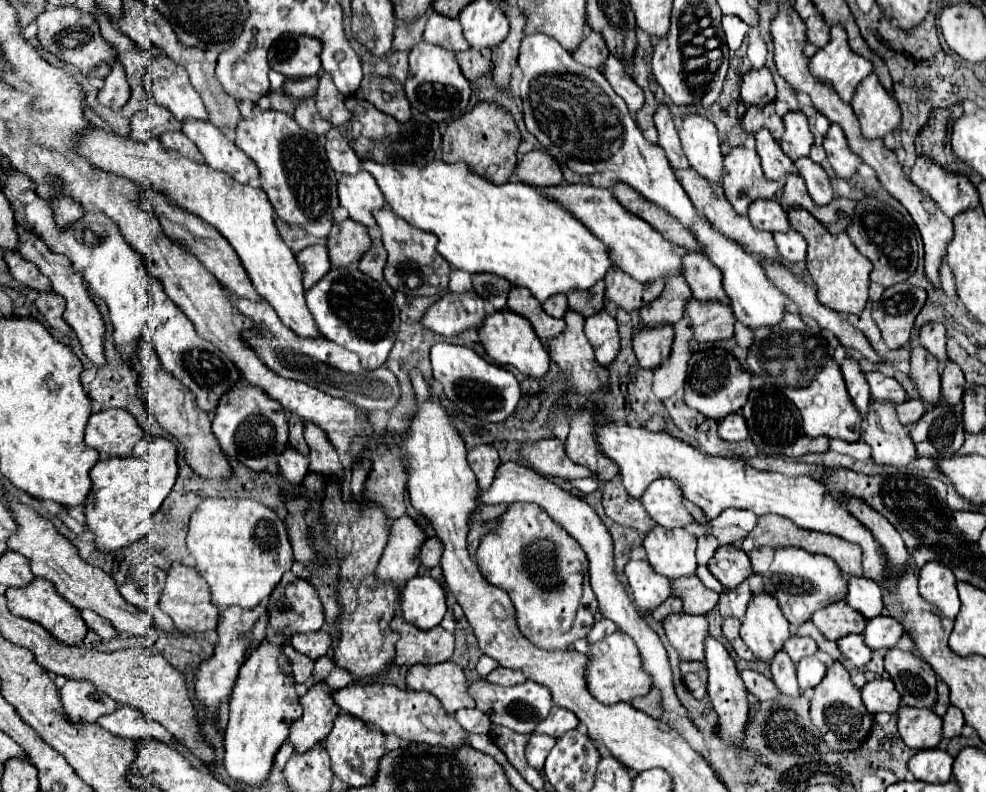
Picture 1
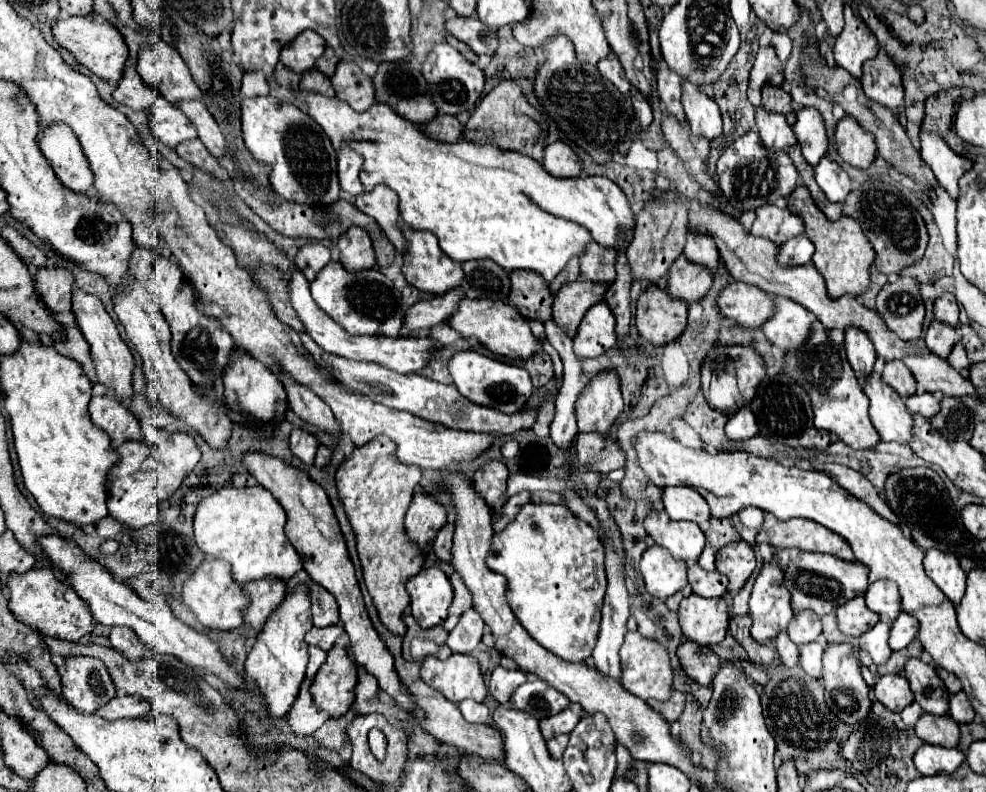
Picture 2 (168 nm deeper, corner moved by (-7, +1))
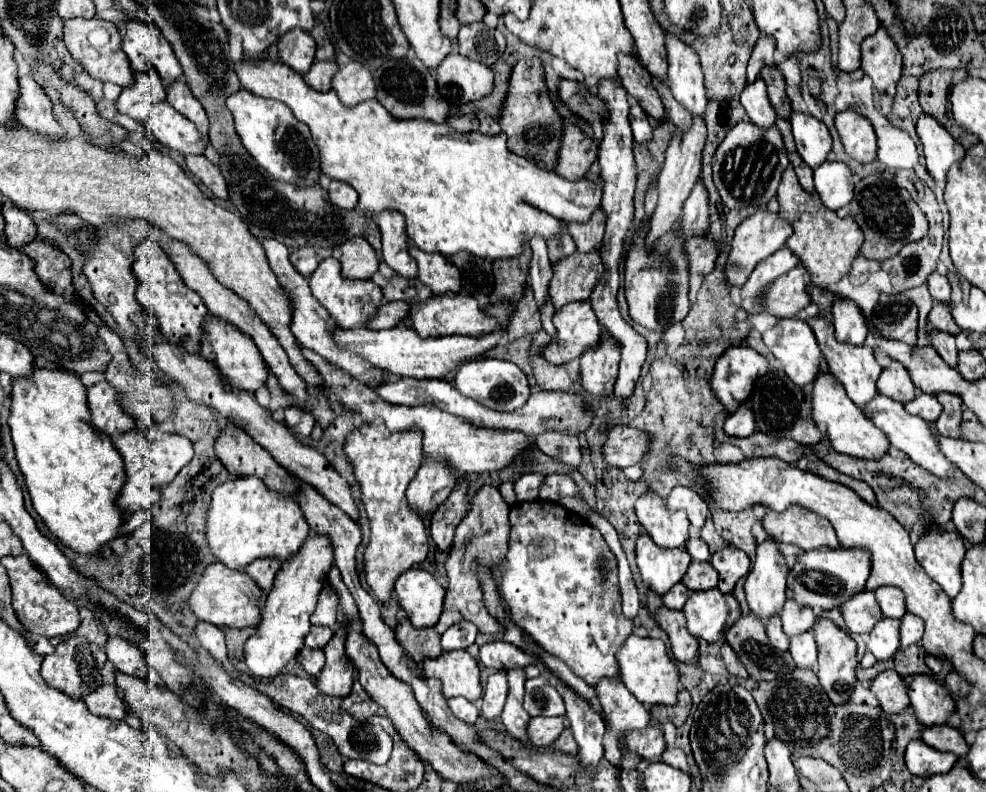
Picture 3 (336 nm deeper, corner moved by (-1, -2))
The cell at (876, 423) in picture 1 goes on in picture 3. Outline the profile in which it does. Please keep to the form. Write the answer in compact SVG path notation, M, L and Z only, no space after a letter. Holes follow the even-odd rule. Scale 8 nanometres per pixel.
M820 314L814 316L814 318L808 318L806 322L808 322L810 328L814 330L814 336L816 336L816 340L818 340L818 346L820 346L820 350L822 350L826 362L828 362L828 368L834 372L836 380L840 380L840 384L844 386L846 394L854 400L854 404L858 404L858 408L864 408L864 406L878 394L878 390L876 390L876 380L878 380L880 372L882 372L880 364L876 362L876 358L874 358L874 354L872 354L872 348L866 346L866 344L854 346L854 344L838 342L838 340L834 338L832 322L826 320L826 318L820 316Z

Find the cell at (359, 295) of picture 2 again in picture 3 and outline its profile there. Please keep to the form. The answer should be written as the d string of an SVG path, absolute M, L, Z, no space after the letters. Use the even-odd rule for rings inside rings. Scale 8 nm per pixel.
M326 258L320 262L316 272L310 276L310 290L312 296L328 310L328 314L338 322L340 328L358 328L364 326L364 322L374 316L376 308L380 306L382 290L372 280L348 280L340 274L340 262L336 258Z

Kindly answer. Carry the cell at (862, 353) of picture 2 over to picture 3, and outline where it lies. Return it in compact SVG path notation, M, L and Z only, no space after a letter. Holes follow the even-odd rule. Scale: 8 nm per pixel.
M838 298L832 306L832 322L836 328L836 340L848 344L864 344L868 334L868 322L858 304L850 298Z

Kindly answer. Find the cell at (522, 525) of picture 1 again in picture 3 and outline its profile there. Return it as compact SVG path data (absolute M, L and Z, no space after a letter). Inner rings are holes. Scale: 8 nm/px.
M550 500L516 502L514 506L510 506L510 524L512 532L508 554L504 558L504 564L498 566L498 588L512 622L518 624L526 634L530 634L534 642L540 644L548 654L566 662L570 670L586 684L596 686L602 678L618 678L620 666L616 660L616 652L632 634L634 620L624 616L622 612L616 556L610 552L602 534L576 512ZM602 558L606 560L608 568L606 580L602 580L602 576L598 574Z

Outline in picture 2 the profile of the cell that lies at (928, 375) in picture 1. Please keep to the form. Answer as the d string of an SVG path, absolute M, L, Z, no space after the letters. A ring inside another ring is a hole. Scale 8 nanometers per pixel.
M932 321L928 331L926 331L926 337L924 337L924 343L926 347L938 355L940 359L948 359L952 347L962 339L962 333L960 329L950 329L948 325L942 325L938 321Z

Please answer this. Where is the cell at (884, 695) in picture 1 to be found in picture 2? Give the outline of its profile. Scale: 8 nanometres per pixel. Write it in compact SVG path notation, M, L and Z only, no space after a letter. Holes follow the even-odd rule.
M884 675L874 685L874 697L894 713L900 713L914 701L908 681L902 675Z

